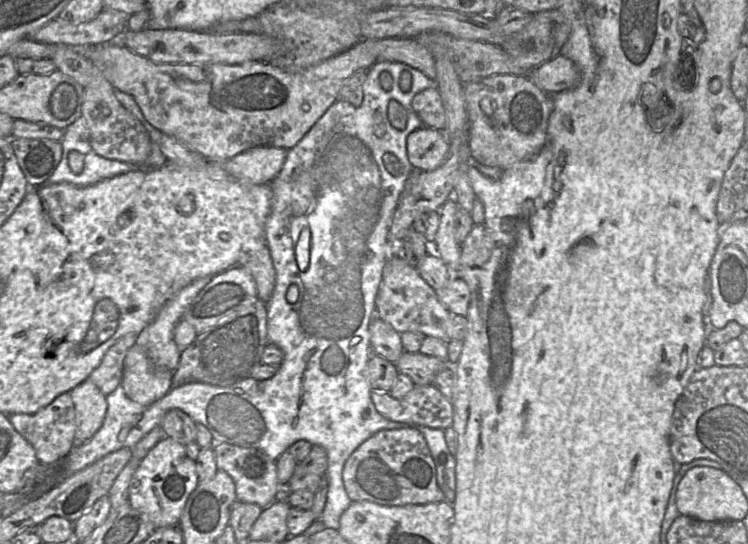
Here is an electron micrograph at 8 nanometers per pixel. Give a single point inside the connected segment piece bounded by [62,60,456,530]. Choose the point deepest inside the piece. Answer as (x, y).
(333, 201)

